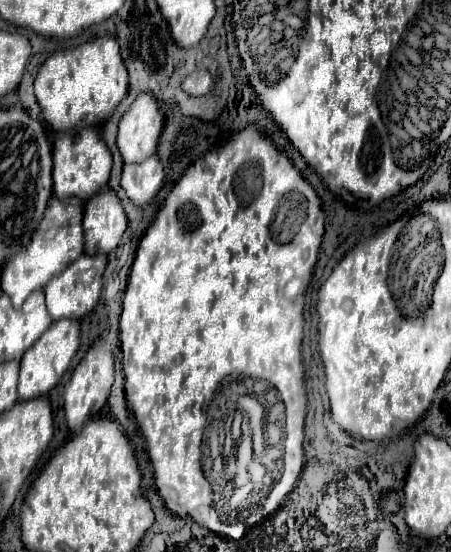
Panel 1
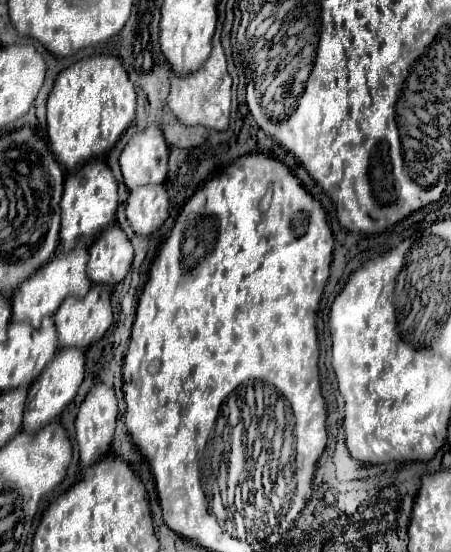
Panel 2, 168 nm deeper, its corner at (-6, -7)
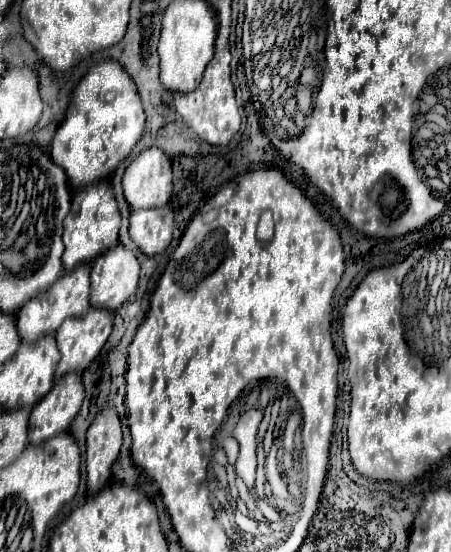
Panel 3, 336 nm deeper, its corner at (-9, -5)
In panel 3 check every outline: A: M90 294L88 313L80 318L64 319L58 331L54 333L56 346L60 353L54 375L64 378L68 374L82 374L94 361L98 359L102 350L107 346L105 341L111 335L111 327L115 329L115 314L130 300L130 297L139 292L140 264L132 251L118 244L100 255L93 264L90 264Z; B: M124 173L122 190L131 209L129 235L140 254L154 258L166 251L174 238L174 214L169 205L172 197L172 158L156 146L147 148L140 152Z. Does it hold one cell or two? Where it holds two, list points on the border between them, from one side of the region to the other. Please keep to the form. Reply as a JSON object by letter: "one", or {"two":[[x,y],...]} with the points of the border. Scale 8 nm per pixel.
{"A":{"two":[[90,308],[95,306],[98,309],[108,310],[114,315]]},"B":{"two":[[168,205],[161,208],[138,209],[131,212]]}}

